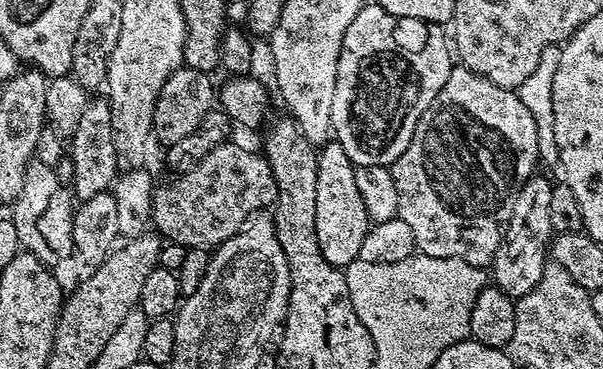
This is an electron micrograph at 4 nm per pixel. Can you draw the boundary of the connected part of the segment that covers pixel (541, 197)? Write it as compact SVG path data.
M541 174L530 176L513 200L512 214L506 226L504 238L497 247L491 275L495 287L517 300L535 288L543 277L543 270L548 263L549 247L554 231L549 217L549 203L552 202L554 184Z

